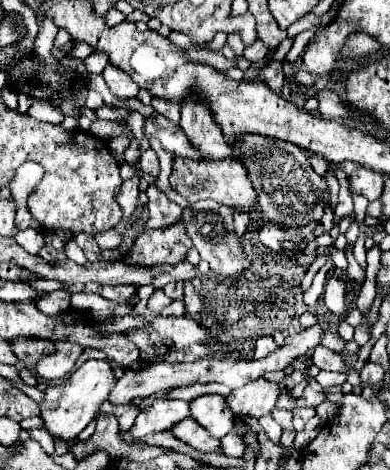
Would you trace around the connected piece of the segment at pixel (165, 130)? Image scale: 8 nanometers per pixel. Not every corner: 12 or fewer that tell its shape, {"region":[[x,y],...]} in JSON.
{"region":[[161,114],[145,120],[147,138],[155,136],[173,156],[201,158],[181,126]]}

